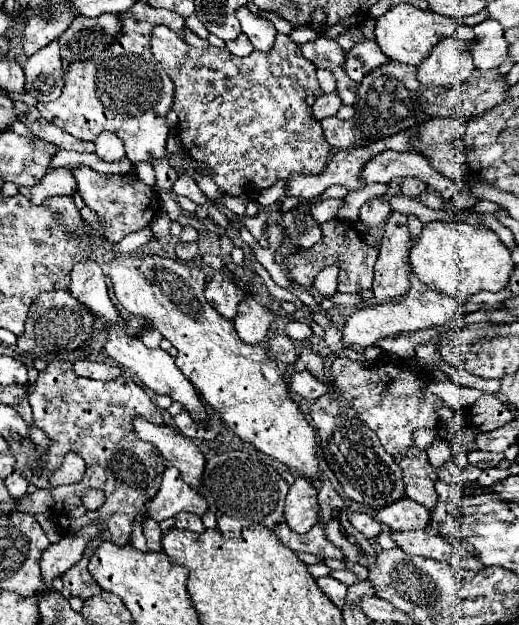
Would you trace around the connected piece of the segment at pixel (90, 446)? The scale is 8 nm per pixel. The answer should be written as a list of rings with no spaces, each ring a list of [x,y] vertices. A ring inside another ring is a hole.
[[[64,360],[48,362],[48,366],[42,372],[38,372],[36,382],[30,384],[30,406],[34,412],[34,424],[42,428],[50,438],[46,460],[48,466],[40,476],[30,474],[26,466],[16,466],[16,472],[26,476],[28,482],[38,488],[50,488],[48,480],[52,472],[62,464],[62,458],[68,452],[76,452],[86,460],[84,478],[78,484],[58,486],[54,502],[58,518],[64,520],[56,524],[64,534],[72,534],[88,522],[106,522],[106,530],[100,534],[100,538],[86,546],[82,560],[76,566],[72,566],[66,574],[62,574],[64,588],[68,588],[70,594],[80,598],[92,598],[94,594],[102,592],[102,588],[88,572],[88,560],[92,558],[94,550],[102,540],[112,540],[120,546],[130,542],[134,516],[148,500],[154,498],[154,492],[158,492],[162,482],[162,470],[166,468],[166,460],[162,458],[162,454],[158,454],[158,450],[152,444],[142,442],[134,434],[132,416],[144,416],[154,424],[162,424],[162,416],[158,414],[150,396],[126,376],[118,376],[110,382],[88,380],[76,376],[72,362]],[[88,488],[100,488],[106,496],[104,504],[96,512],[86,510],[86,506],[82,504],[82,496]]]

